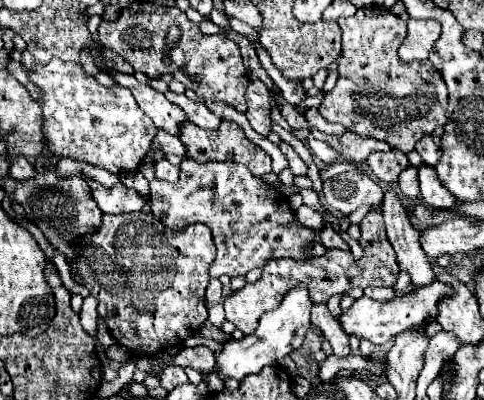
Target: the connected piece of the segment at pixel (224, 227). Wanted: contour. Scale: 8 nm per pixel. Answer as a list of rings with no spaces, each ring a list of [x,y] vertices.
[[[182,160],[178,182],[150,182],[150,208],[154,218],[170,230],[180,230],[194,222],[212,228],[218,248],[218,256],[210,264],[212,278],[222,274],[244,276],[252,268],[262,268],[272,258],[308,258],[302,246],[316,238],[314,230],[296,220],[288,198],[280,190],[234,162],[194,164],[194,160]]]

